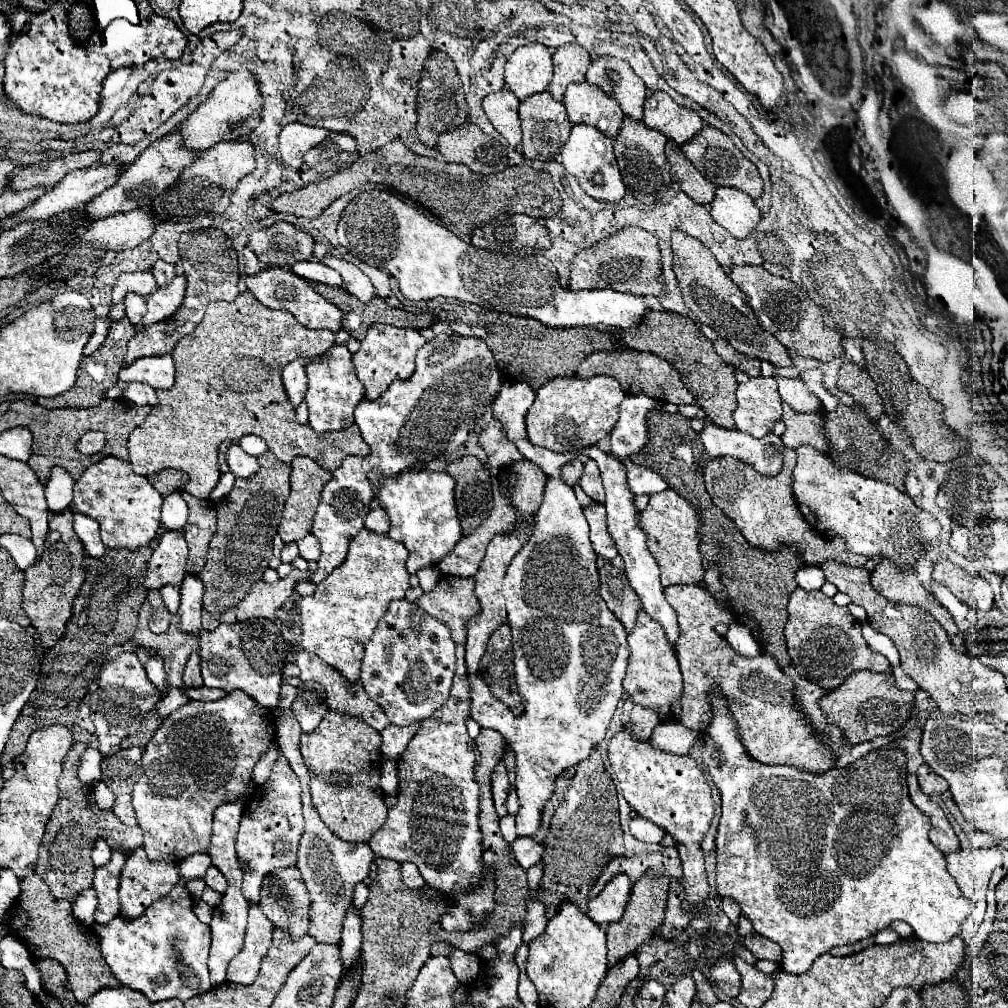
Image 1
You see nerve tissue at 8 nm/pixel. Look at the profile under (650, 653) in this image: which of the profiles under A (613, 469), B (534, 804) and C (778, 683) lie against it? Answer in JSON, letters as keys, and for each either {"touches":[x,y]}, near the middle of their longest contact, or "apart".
{"A":{"touches":[659,625]},"B":{"touches":[627,662]},"C":{"touches":[683,683]}}

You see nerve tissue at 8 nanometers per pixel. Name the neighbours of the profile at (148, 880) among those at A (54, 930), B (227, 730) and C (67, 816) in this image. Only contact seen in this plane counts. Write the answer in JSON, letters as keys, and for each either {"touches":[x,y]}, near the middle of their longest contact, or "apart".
{"A":"apart","B":{"touches":[156,860]},"C":{"touches":[134,849]}}

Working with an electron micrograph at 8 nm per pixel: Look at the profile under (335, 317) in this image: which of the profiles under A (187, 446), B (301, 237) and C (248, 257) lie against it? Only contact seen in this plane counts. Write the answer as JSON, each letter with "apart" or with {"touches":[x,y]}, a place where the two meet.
{"A":{"touches":[277,309]},"B":{"touches":[279,265]},"C":{"touches":[254,273]}}

